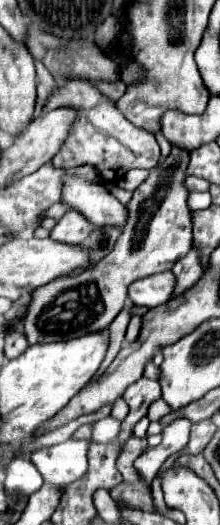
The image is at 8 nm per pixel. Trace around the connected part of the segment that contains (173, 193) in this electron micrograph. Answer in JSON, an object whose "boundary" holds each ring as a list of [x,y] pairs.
{"boundary":[[[173,148],[161,168],[153,168],[149,178],[133,192],[127,204],[127,224],[113,248],[91,272],[75,278],[59,278],[37,288],[31,296],[25,332],[29,344],[59,342],[79,338],[87,332],[107,328],[111,320],[123,310],[127,300],[127,286],[133,280],[151,274],[167,272],[177,260],[191,250],[191,210],[187,208],[187,188],[183,186],[189,152]]]}

